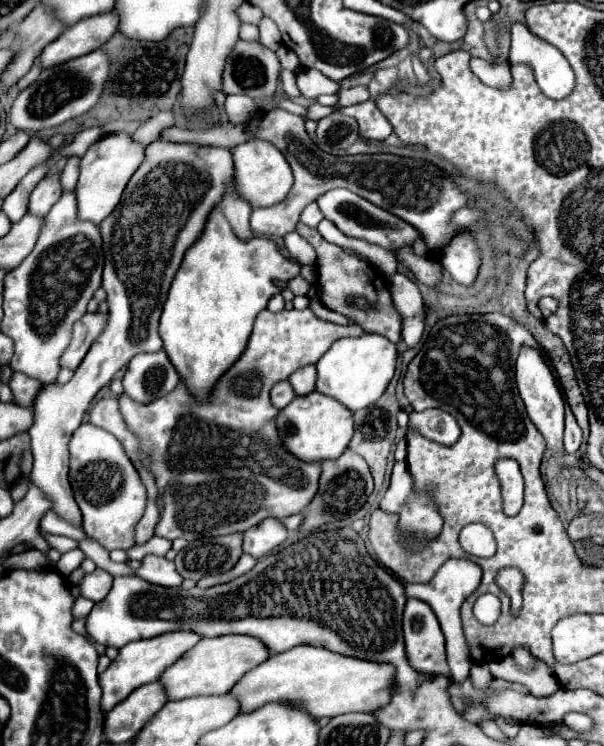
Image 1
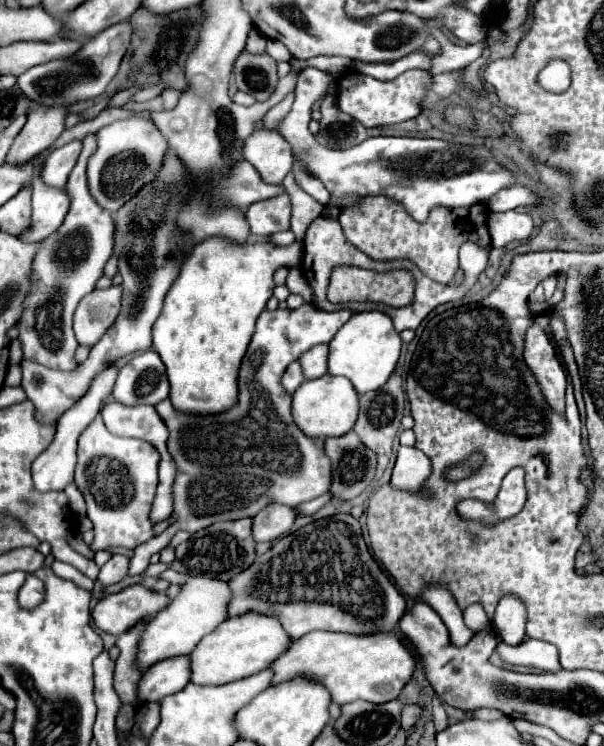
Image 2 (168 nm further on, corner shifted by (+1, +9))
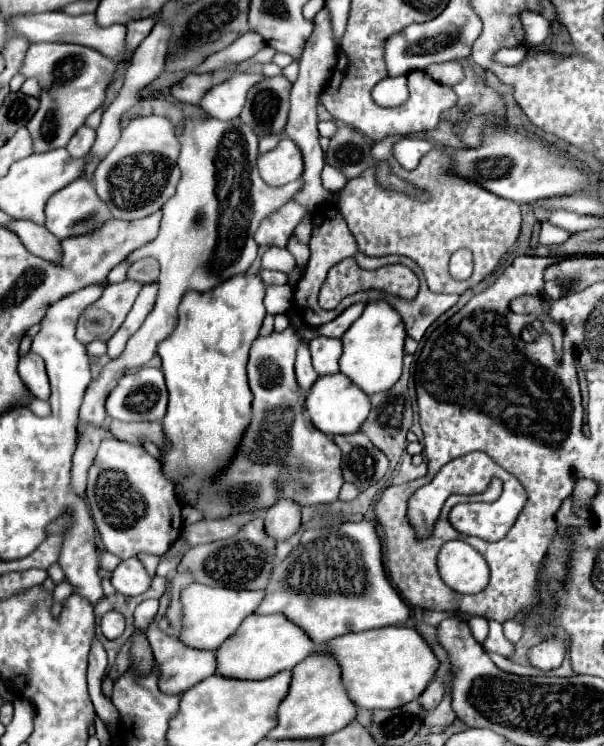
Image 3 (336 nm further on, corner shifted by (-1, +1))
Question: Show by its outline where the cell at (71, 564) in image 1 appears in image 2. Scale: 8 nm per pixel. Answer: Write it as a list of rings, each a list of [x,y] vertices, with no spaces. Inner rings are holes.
[[[100,415],[82,431],[78,439],[74,483],[86,499],[88,519],[94,525],[94,539],[90,545],[92,553],[106,547],[132,549],[154,537],[148,513],[158,485],[156,471],[158,451],[142,439],[112,435]]]

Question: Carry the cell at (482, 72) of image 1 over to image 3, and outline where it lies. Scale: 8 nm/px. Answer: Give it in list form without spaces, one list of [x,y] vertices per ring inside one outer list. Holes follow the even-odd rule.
[[[516,47],[516,49],[500,49],[496,53],[496,61],[504,63],[504,65],[514,65],[524,55],[526,55],[526,49],[520,49],[520,47]]]

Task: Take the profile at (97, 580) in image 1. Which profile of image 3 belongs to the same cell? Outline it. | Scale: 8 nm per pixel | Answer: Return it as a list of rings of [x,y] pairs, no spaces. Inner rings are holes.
[[[132,557],[122,561],[112,575],[112,585],[122,595],[142,595],[152,585],[152,575],[144,569],[144,565]]]

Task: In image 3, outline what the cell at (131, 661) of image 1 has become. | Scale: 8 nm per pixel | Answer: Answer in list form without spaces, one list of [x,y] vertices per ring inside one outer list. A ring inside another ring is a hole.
[[[192,583],[182,591],[184,627],[180,641],[196,649],[218,649],[240,627],[240,623],[250,613],[256,611],[262,599],[264,599],[264,591],[232,591],[232,589],[204,587],[200,583]]]

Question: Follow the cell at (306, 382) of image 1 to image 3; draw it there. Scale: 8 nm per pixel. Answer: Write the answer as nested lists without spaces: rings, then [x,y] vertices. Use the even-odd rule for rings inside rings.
[[[318,335],[310,341],[310,353],[312,353],[312,365],[318,371],[318,375],[332,375],[340,371],[340,355],[342,355],[342,339],[332,339]]]

